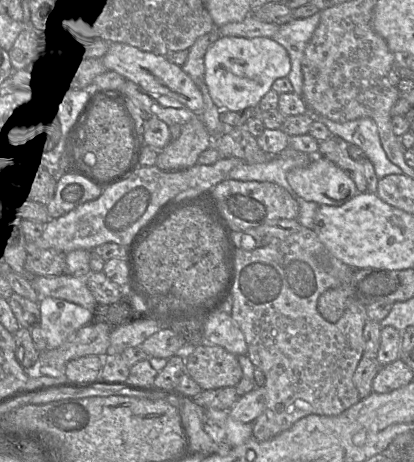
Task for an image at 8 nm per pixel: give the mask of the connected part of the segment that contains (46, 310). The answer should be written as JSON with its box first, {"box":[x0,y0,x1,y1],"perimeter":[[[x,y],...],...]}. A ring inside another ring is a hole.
{"box":[38,298,92,349],"perimeter":[[[43,298],[38,302],[39,327],[47,349],[64,344],[80,328],[92,323],[92,311],[64,300]]]}

